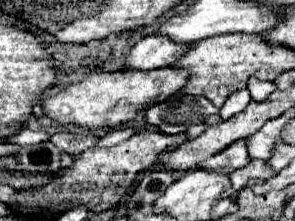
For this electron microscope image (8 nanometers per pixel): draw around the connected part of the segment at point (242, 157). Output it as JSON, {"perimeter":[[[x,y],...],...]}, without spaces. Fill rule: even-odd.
{"perimeter":[[[237,140],[229,148],[225,148],[221,154],[215,154],[213,158],[209,158],[203,168],[225,170],[229,174],[237,168],[247,166],[249,162],[251,162],[251,158],[249,158],[249,152],[247,152],[247,140]]]}

